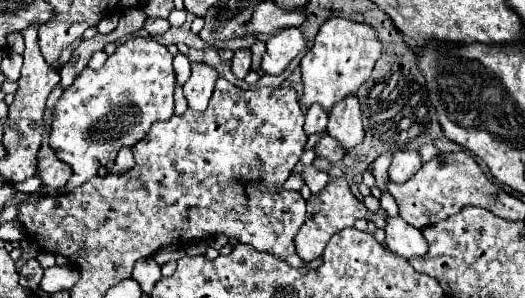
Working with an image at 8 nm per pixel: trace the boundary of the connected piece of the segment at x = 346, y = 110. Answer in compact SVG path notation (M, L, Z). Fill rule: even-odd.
M347 95L339 103L333 105L329 113L327 133L335 137L345 149L351 149L363 141L363 123L361 109L355 95Z

